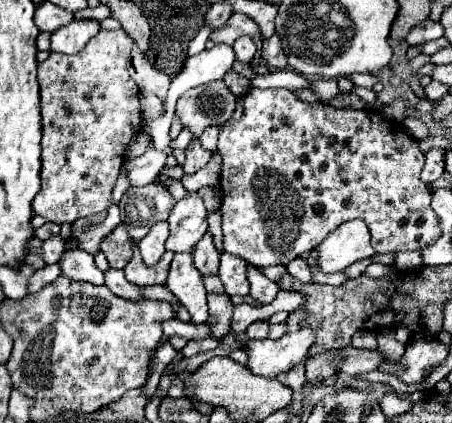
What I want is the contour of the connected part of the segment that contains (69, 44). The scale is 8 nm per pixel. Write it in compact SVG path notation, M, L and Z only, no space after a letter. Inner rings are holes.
M71 21L51 33L51 51L57 53L79 53L87 41L99 31L97 21Z

